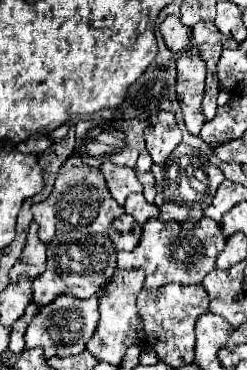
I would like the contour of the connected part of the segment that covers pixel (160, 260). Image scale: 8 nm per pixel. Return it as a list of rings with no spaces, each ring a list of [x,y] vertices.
[[[151,218],[141,232],[139,244],[131,252],[117,252],[117,268],[141,268],[147,276],[149,290],[157,290],[167,282],[177,284],[201,284],[207,272],[215,268],[215,260],[225,248],[225,238],[219,234],[219,224],[211,218],[201,218],[197,224],[161,222]]]

